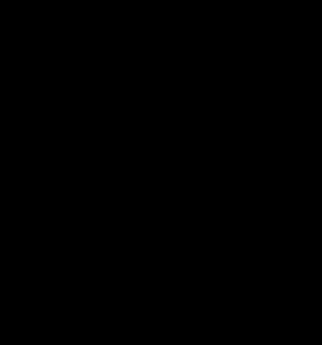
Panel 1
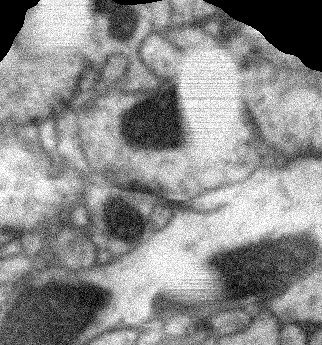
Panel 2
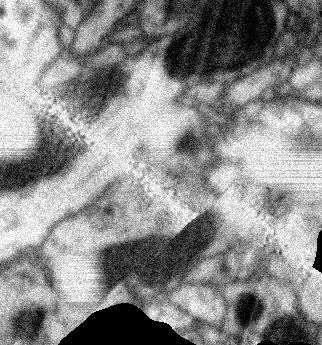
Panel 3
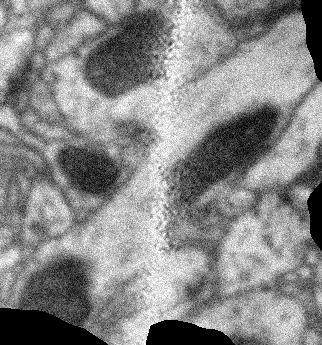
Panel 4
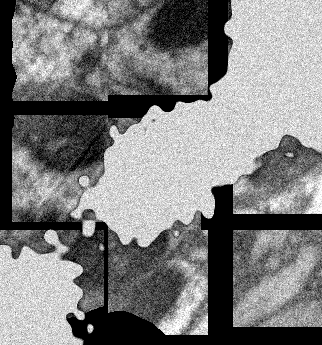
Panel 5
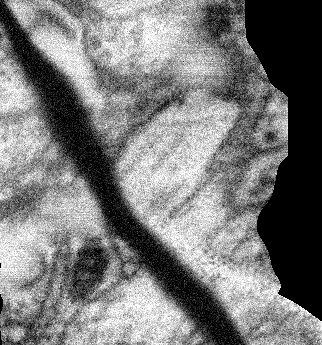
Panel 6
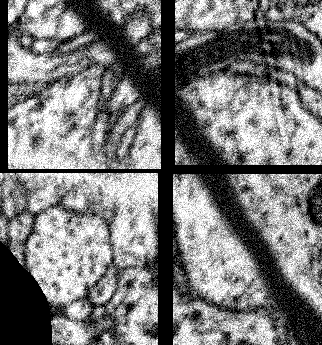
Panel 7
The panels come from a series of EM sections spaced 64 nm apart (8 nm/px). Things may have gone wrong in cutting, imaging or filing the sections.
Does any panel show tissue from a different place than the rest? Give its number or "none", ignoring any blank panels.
7

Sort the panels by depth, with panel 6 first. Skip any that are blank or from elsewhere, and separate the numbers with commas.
6, 4, 2, 3, 5

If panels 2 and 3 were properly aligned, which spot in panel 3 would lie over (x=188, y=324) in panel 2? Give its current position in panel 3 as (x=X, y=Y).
(x=96, y=55)

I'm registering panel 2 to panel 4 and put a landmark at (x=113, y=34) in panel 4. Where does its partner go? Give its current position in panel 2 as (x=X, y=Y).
(x=155, y=94)

